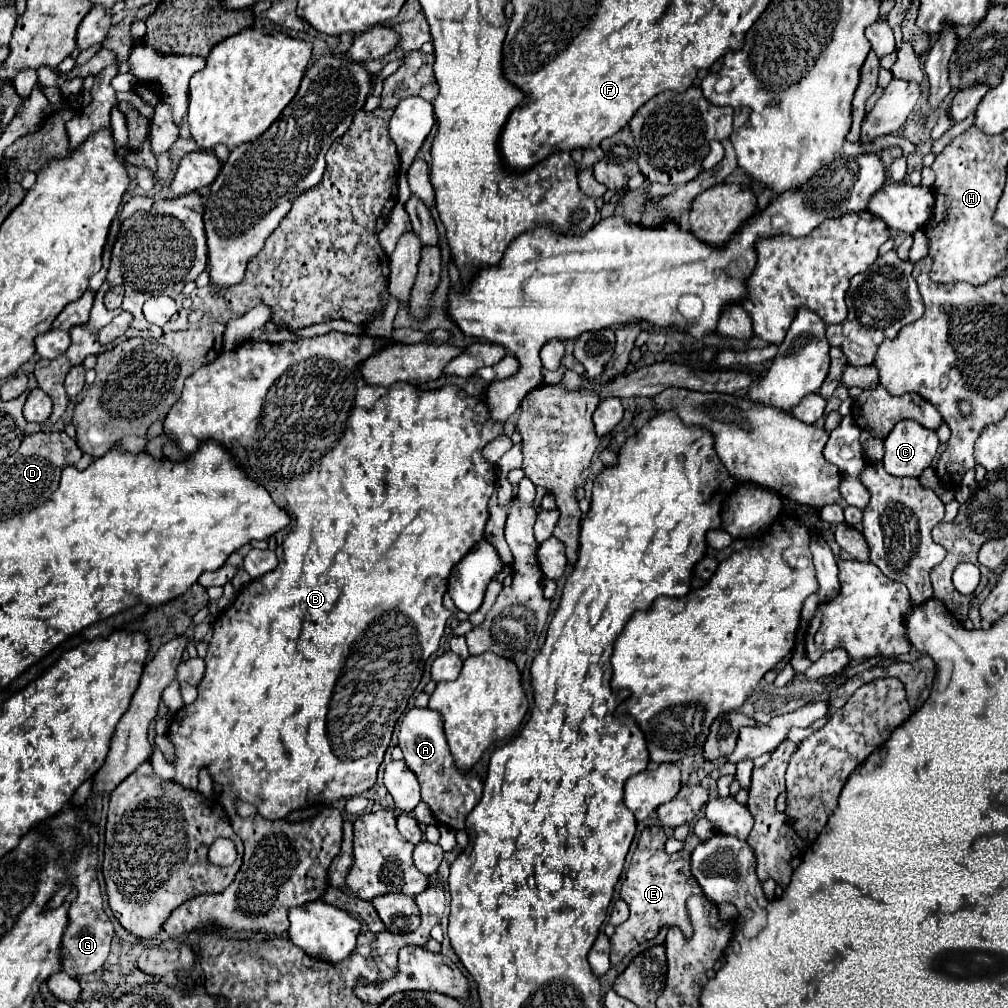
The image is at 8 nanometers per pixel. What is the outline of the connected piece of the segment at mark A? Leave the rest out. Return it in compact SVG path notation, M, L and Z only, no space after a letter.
M412 708L400 724L398 746L404 752L406 766L416 774L422 786L422 800L430 806L436 820L452 830L462 830L466 816L482 796L482 782L476 774L454 768L454 760L442 732L442 718L430 708Z

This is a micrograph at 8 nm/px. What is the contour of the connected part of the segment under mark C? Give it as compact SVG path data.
M900 420L884 440L884 468L894 476L920 476L932 464L938 436L914 420Z

